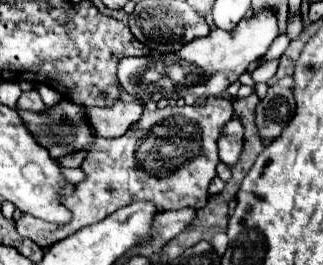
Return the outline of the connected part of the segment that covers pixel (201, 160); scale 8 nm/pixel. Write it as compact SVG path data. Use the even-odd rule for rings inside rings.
M202 96L196 100L194 106L166 106L158 108L154 112L146 110L146 116L142 116L140 124L134 124L130 132L126 132L120 138L96 138L94 144L88 150L88 156L82 162L82 170L86 174L84 182L78 182L74 186L74 192L70 196L62 196L62 204L72 212L72 220L68 224L50 224L44 220L38 220L30 214L22 214L16 220L16 230L20 236L34 240L40 248L50 248L54 242L74 234L82 226L88 226L90 222L100 222L118 208L124 208L132 204L134 200L148 200L156 206L158 212L166 210L182 210L182 208L204 208L208 200L208 184L216 176L218 166L218 146L216 140L222 132L222 126L232 120L234 108L228 98L222 96Z

